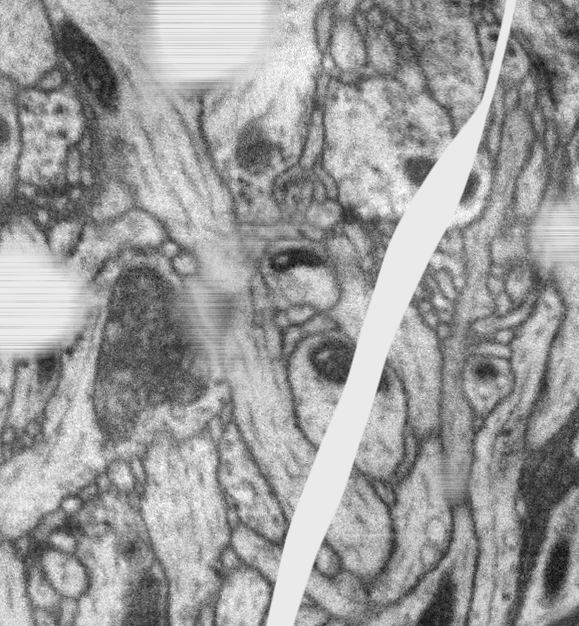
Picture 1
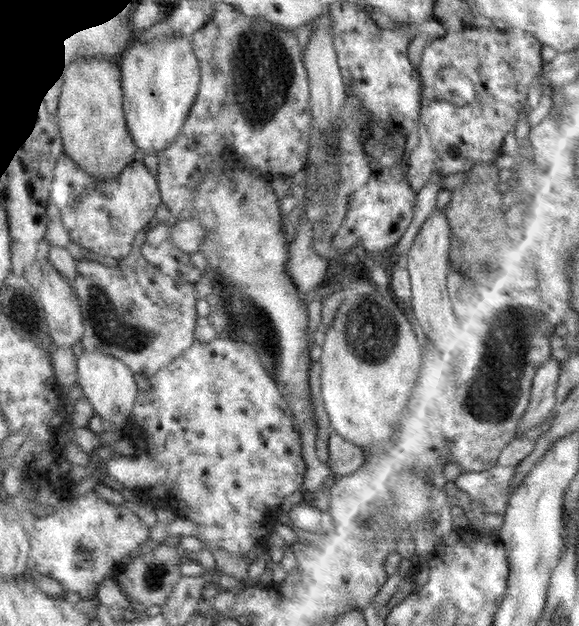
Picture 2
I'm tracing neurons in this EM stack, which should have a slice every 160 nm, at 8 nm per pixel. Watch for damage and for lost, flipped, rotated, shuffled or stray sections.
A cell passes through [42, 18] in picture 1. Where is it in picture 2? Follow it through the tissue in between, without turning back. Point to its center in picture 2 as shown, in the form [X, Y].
[93, 133]

